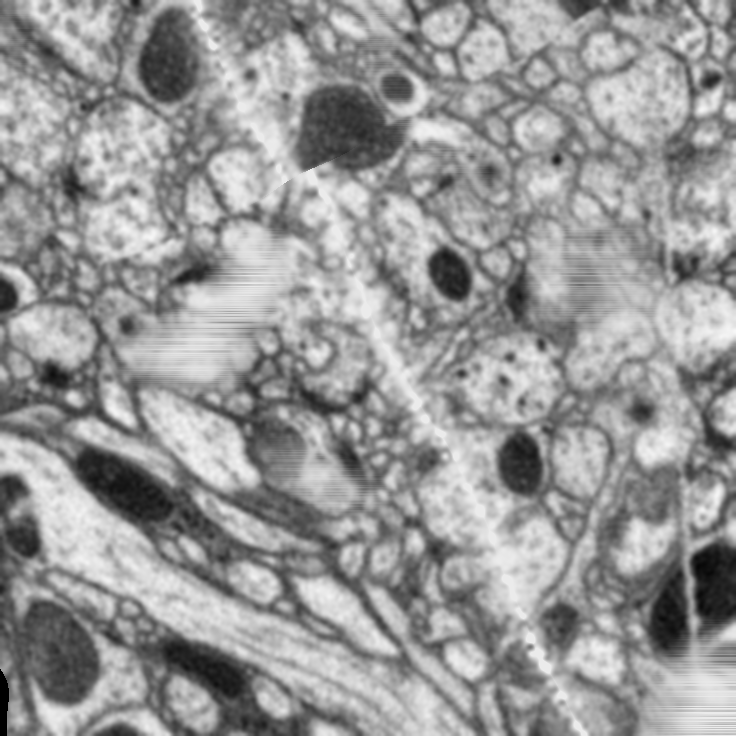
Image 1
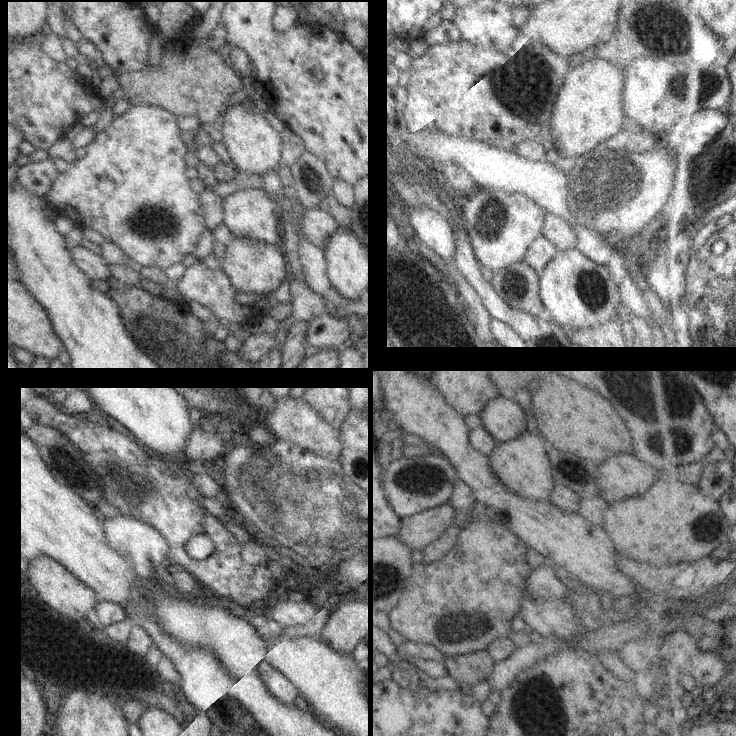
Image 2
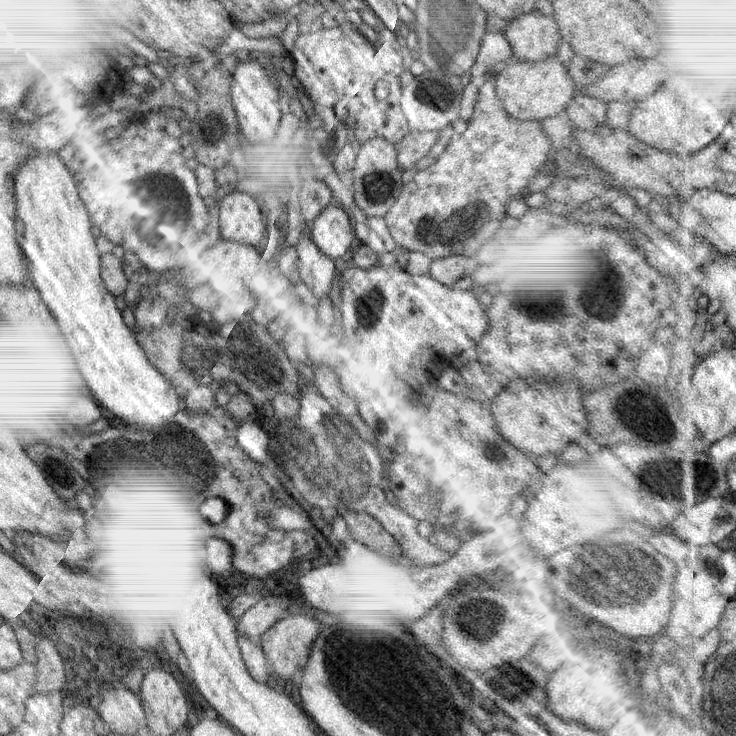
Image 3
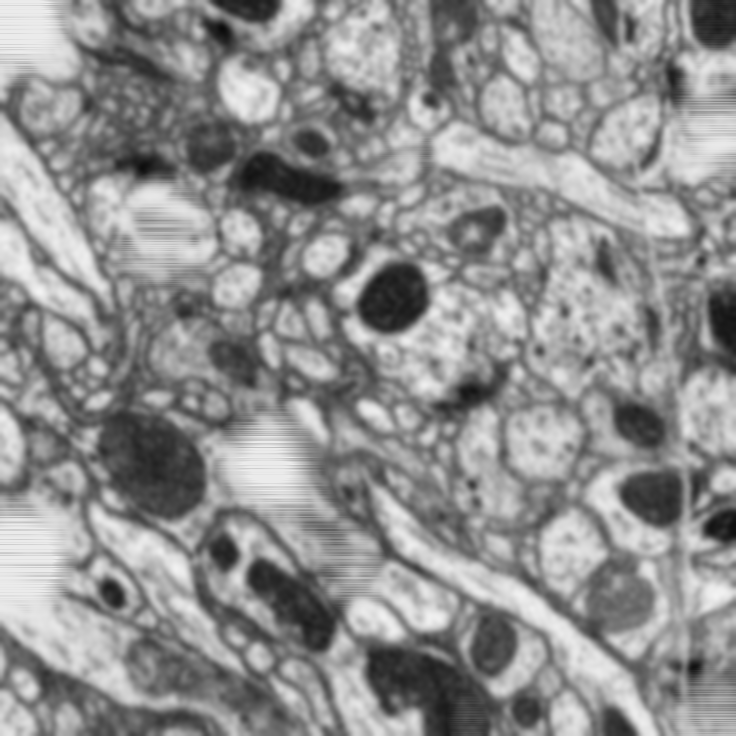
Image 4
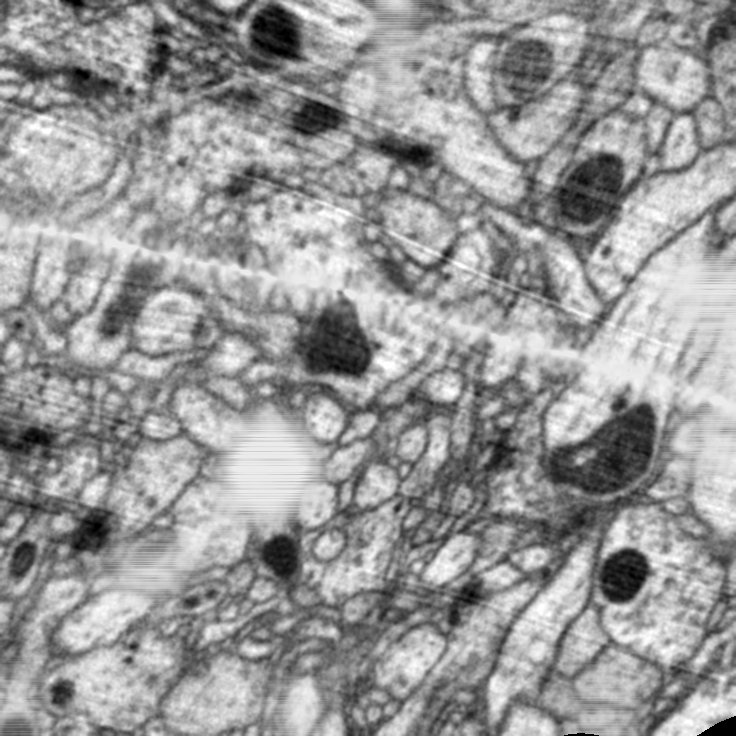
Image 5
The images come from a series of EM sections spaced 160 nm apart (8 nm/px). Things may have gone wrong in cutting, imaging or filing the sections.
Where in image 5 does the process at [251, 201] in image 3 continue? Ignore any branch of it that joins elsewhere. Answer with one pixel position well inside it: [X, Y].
[318, 505]

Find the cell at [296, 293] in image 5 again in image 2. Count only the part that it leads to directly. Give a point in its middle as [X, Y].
[469, 670]

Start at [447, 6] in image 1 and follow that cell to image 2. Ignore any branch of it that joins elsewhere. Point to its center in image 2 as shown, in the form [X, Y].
[501, 418]

